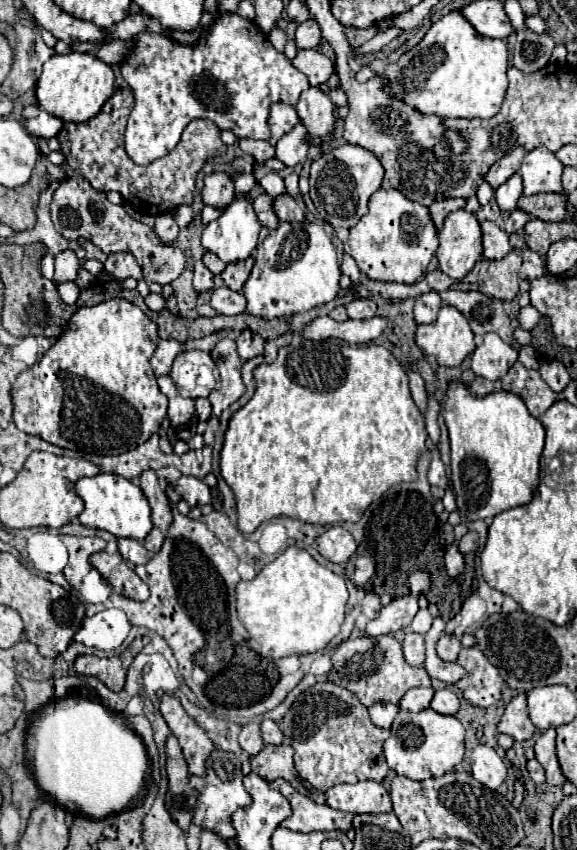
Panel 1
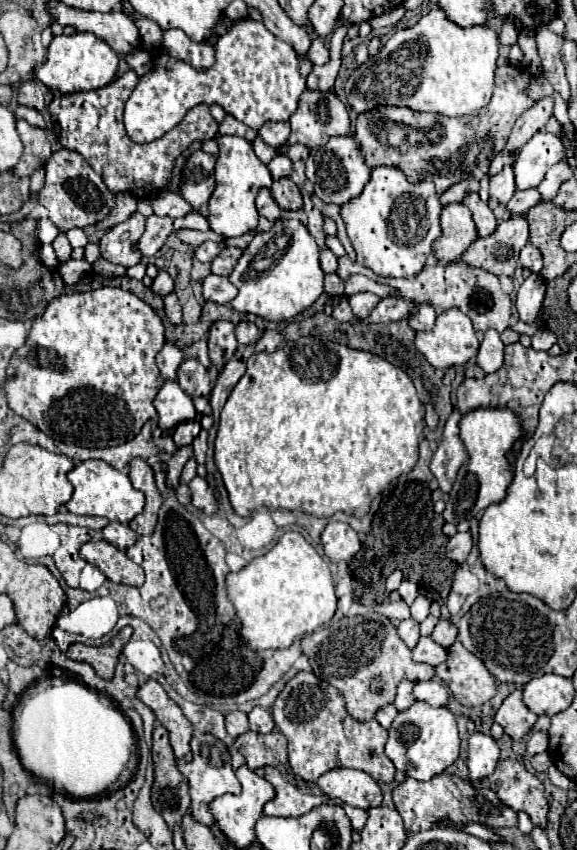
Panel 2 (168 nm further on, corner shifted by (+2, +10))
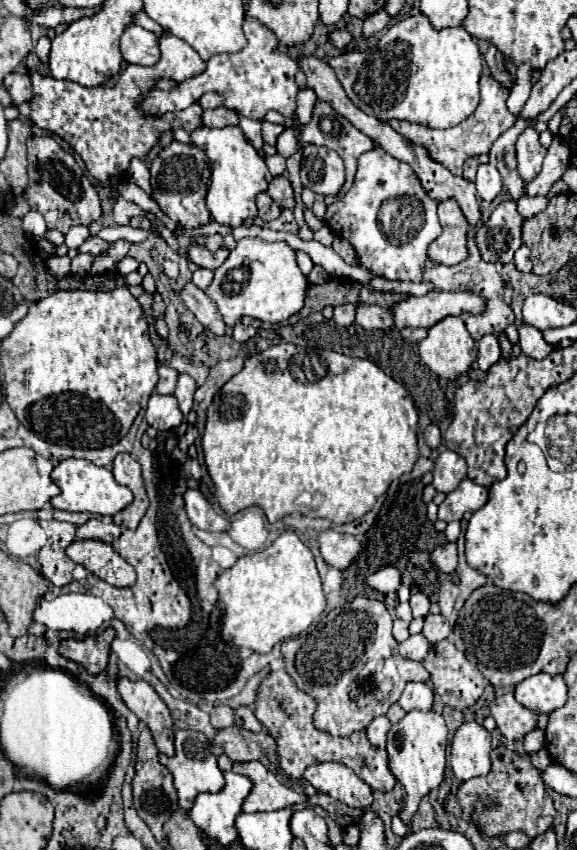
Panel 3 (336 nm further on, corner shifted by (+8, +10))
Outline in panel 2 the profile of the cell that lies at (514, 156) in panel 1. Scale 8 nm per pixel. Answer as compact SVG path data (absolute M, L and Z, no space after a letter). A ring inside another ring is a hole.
M544 97L540 99L532 109L528 109L526 113L522 113L522 117L516 121L508 143L506 143L506 151L516 153L522 149L522 145L552 117L552 99Z

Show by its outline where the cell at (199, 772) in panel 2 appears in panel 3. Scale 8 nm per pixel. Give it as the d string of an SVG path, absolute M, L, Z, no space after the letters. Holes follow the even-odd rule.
M176 729L174 731L174 747L176 747L176 755L174 757L166 757L160 755L160 763L172 773L174 777L174 787L178 791L178 805L188 811L196 799L198 793L208 791L208 793L218 793L224 787L224 775L218 769L216 763L216 755L212 753L212 743L204 737L204 733L196 733L196 731L182 731Z

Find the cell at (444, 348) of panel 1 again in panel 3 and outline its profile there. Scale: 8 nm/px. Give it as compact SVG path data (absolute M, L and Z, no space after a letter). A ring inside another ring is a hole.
M446 317L428 329L428 337L418 343L420 357L432 373L454 379L470 371L476 361L476 343L460 317Z

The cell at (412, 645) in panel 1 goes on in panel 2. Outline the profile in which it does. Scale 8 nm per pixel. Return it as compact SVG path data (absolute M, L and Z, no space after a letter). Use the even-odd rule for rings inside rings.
M404 619L404 621L398 625L398 635L400 635L400 639L402 639L410 649L414 649L416 643L418 643L418 639L420 639L418 627L420 627L420 625L418 625L414 619Z

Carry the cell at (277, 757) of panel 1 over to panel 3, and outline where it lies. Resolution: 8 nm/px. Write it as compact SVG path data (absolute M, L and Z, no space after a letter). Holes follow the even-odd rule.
M230 725L216 733L214 743L220 745L232 761L260 761L280 782L290 781L279 766L276 741L266 731L252 733Z

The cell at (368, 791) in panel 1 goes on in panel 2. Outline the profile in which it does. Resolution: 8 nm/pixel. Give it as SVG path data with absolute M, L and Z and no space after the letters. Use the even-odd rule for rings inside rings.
M332 769L324 773L316 785L324 791L328 797L336 797L352 807L370 809L378 807L382 803L382 791L380 785L364 771L356 769Z

